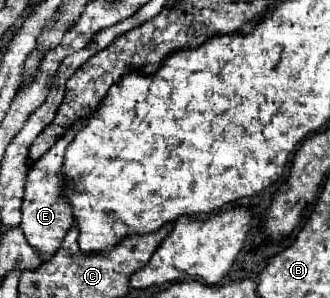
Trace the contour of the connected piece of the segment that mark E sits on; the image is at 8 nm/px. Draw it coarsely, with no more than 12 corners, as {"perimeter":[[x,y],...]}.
{"perimeter":[[70,126],[28,174],[20,228],[48,260],[72,226],[64,202]]}

